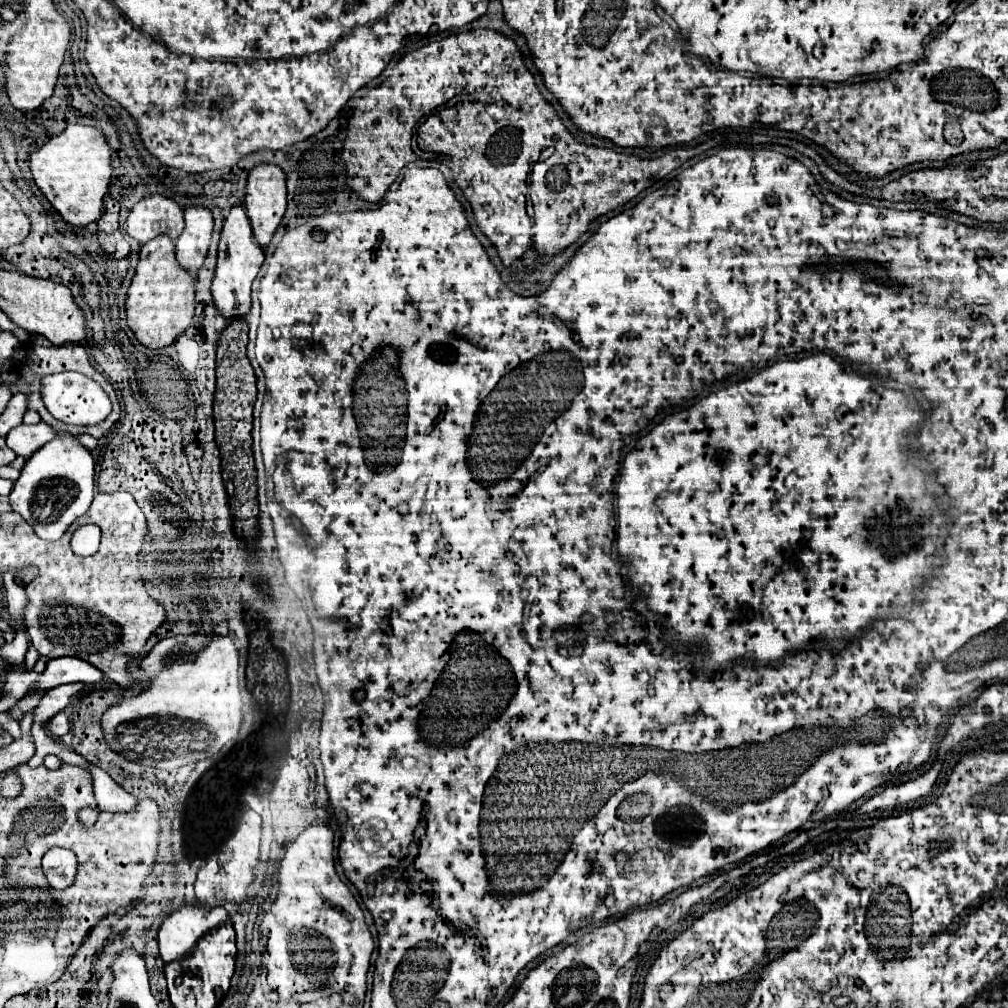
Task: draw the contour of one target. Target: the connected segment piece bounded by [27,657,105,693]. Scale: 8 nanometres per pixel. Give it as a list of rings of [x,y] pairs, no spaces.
[[[57,657],[49,659],[47,667],[43,671],[43,677],[39,677],[35,683],[31,683],[27,693],[35,691],[49,691],[53,687],[65,685],[65,683],[85,683],[85,685],[97,685],[103,681],[103,673],[89,665],[83,659],[77,657]]]

